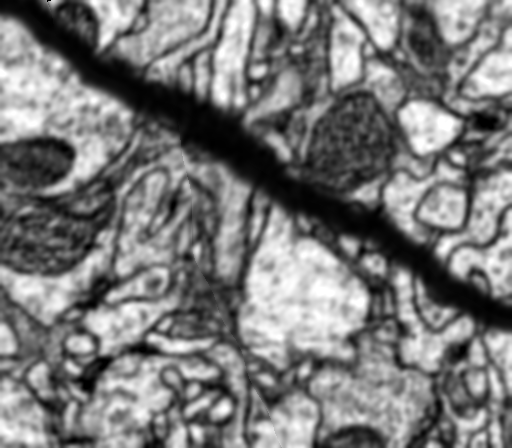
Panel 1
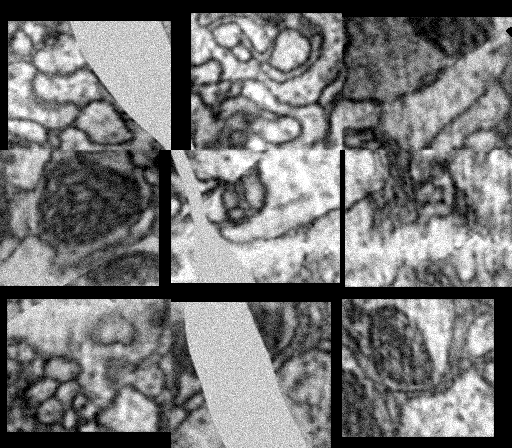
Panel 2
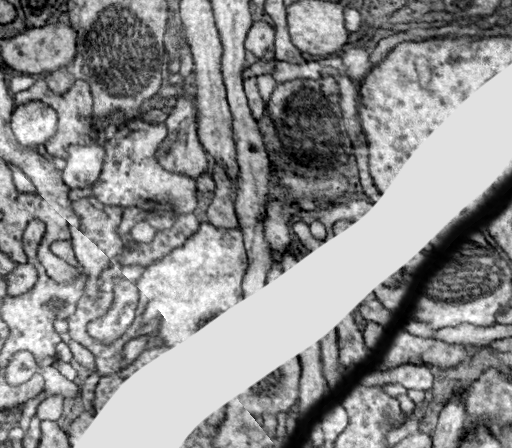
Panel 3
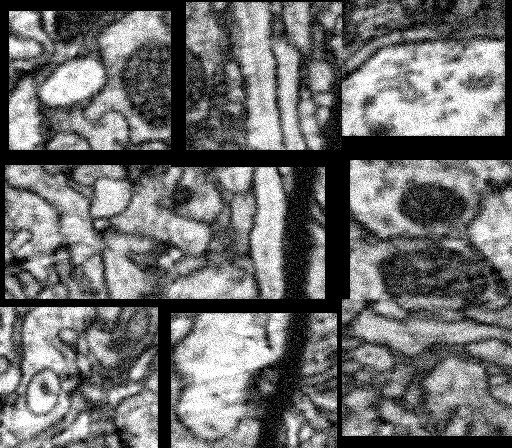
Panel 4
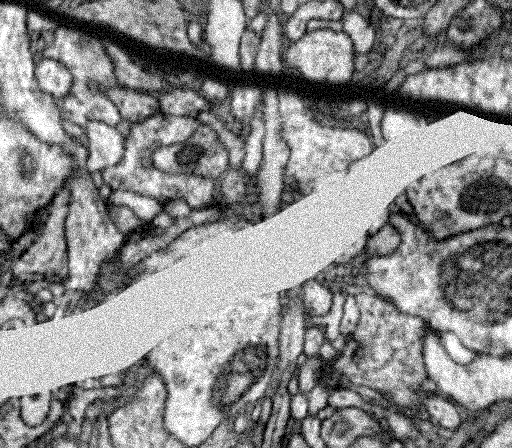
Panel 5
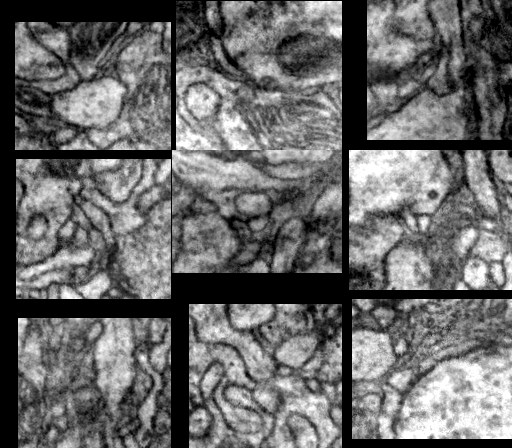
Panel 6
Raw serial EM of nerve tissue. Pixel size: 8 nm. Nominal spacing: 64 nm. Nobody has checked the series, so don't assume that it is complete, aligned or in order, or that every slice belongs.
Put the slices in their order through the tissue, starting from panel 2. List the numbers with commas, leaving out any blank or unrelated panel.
2, 1, 6, 3, 4, 5

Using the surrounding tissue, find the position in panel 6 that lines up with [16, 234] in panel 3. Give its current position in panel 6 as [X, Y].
[195, 379]

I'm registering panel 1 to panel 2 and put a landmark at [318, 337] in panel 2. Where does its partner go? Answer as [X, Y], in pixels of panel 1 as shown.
[137, 145]

